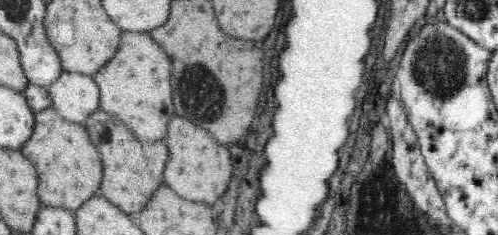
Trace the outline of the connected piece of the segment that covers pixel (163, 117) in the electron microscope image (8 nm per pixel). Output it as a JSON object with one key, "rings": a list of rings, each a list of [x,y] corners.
{"rings":[[[123,31],[118,43],[113,57],[91,75],[98,87],[100,109],[123,121],[142,142],[165,139],[165,121],[175,113],[169,85],[171,61],[150,33]]]}

